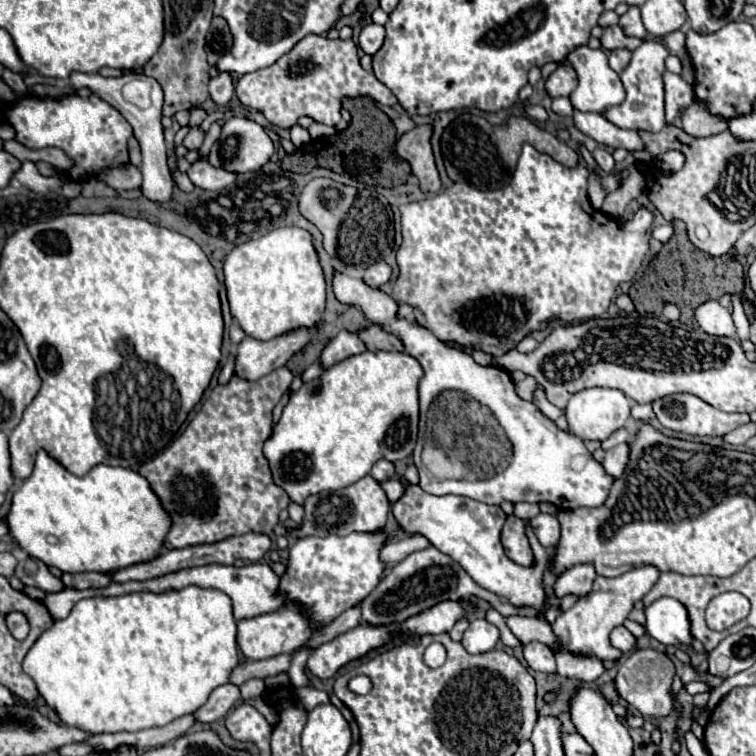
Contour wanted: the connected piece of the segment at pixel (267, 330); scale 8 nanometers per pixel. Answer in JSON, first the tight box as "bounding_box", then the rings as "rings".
{"bounding_box":[225,226,325,340],"rings":[[[297,226],[275,228],[261,238],[235,246],[225,258],[225,286],[231,306],[231,314],[239,326],[257,340],[271,340],[299,326],[313,326],[323,318],[325,310],[325,276],[319,264],[319,256],[313,248],[315,238],[311,232]]]}

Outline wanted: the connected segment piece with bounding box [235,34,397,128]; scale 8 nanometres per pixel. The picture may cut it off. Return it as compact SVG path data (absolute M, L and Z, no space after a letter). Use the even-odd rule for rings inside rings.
M307 34L273 66L245 74L237 82L235 92L247 108L259 110L279 128L291 128L301 116L309 116L325 126L335 126L341 120L341 100L345 96L371 96L381 104L397 104L395 94L381 84L373 72L361 68L353 40L329 40L319 34Z

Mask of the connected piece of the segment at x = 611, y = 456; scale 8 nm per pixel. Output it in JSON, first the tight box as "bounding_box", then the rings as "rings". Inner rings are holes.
{"bounding_box":[603,442,629,478],"rings":[[[623,442],[611,450],[605,452],[605,460],[603,460],[603,468],[607,470],[607,474],[619,478],[623,474],[623,470],[627,468],[627,460],[629,460],[629,442]]]}

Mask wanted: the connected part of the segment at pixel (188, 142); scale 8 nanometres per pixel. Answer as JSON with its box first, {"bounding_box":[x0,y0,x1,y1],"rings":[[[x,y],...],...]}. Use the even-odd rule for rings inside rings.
{"bounding_box":[185,128,205,150],"rings":[[[193,128],[187,136],[185,136],[185,146],[189,148],[189,150],[197,150],[201,144],[203,144],[203,140],[205,140],[205,132],[201,130],[201,128]]]}

